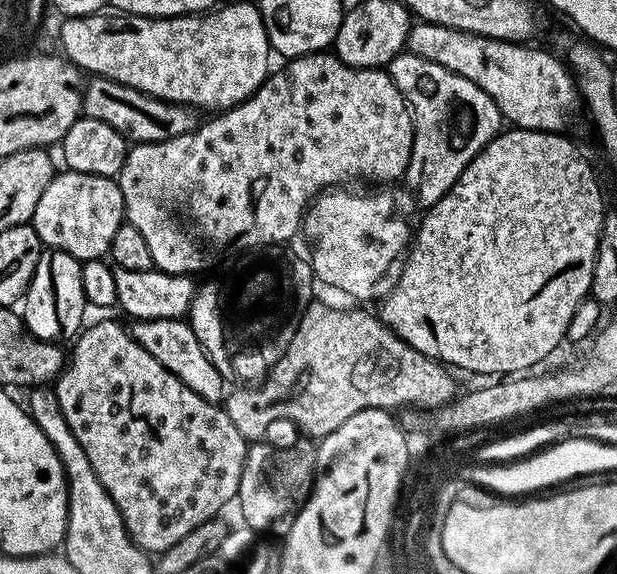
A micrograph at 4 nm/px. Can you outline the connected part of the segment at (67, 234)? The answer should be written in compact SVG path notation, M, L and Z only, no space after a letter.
M62 170L48 182L32 223L47 249L59 248L85 262L109 253L112 238L116 238L116 230L120 230L125 220L124 194L117 179Z

